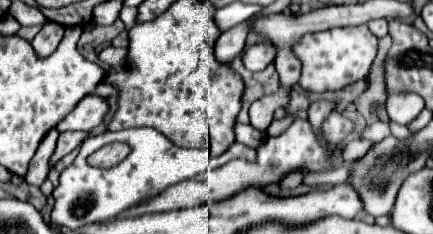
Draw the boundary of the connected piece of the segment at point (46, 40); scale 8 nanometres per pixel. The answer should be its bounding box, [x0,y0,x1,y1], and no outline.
[31,22,63,58]

